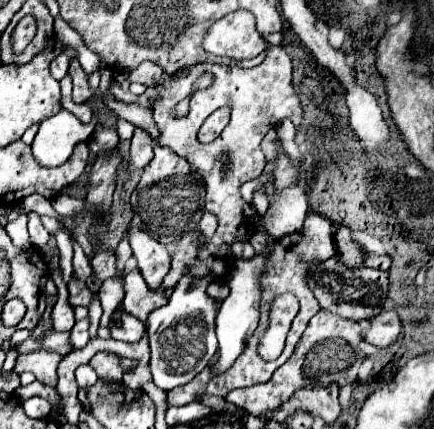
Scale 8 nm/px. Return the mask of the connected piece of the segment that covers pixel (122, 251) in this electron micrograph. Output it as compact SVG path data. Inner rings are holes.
M128 232L124 234L124 238L120 240L120 244L118 244L118 248L116 248L116 258L118 258L118 270L122 272L124 270L124 264L126 264L126 260L130 258L130 246L128 246Z

